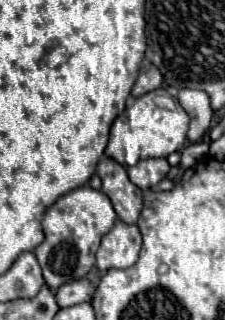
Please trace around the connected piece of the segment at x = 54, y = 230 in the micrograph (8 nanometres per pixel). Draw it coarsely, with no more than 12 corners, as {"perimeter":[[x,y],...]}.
{"perimeter":[[90,186],[44,214],[36,248],[50,288],[84,278],[116,212]]}

